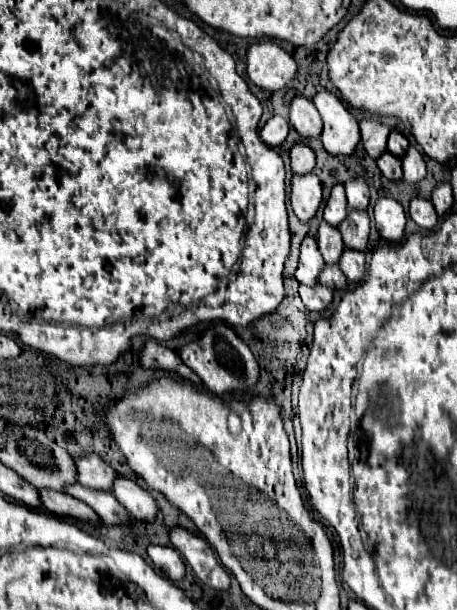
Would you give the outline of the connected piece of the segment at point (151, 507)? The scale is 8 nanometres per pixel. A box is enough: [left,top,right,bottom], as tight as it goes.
[114,477,158,523]

